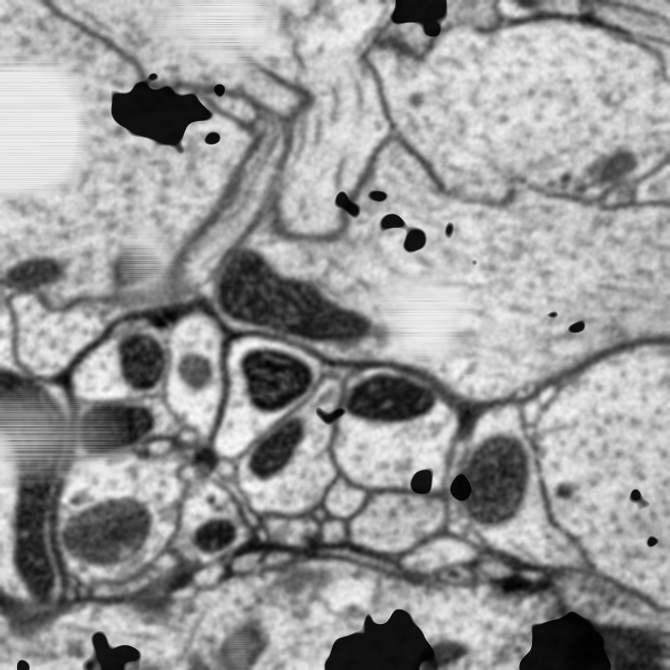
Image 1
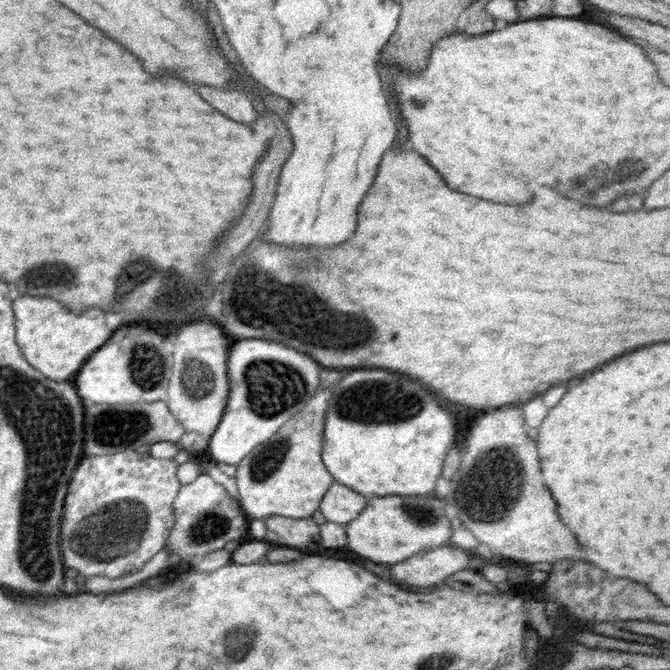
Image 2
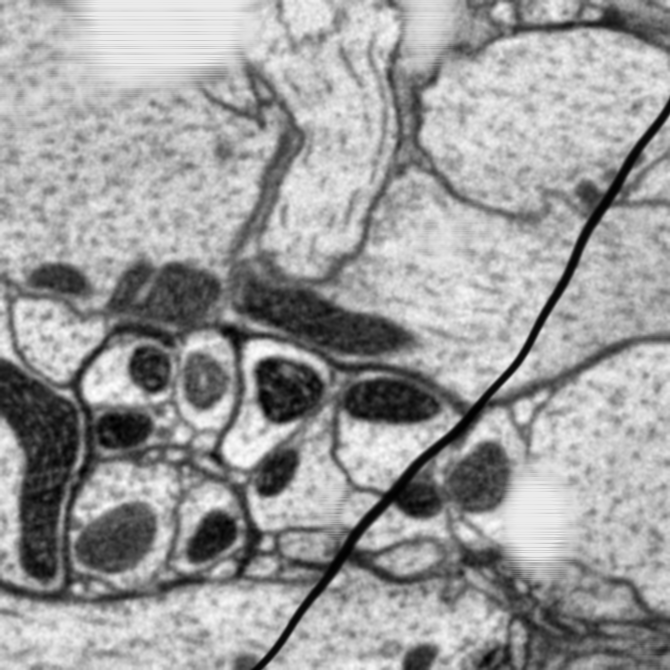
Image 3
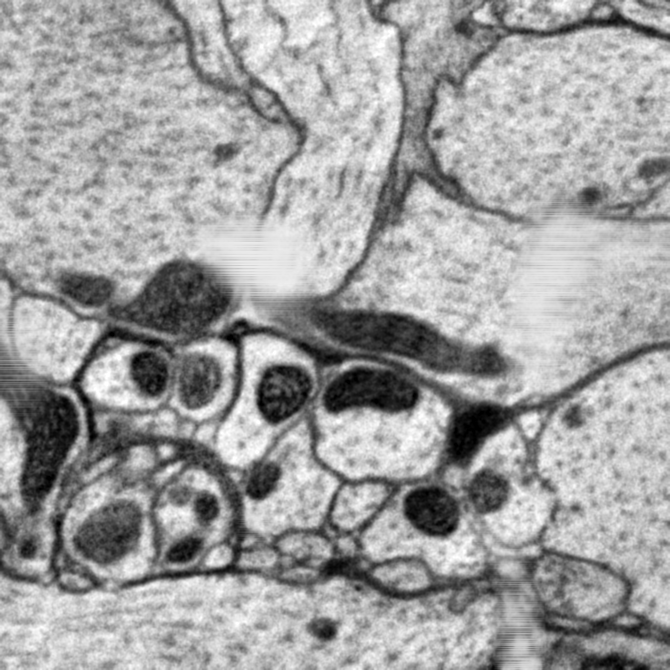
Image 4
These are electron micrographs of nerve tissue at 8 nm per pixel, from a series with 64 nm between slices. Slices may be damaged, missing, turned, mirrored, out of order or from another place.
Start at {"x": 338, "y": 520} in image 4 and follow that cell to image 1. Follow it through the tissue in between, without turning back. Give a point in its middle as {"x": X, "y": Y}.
{"x": 343, "y": 500}

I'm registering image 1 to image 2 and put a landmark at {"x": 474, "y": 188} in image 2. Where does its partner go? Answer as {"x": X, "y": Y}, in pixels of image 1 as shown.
{"x": 469, "y": 191}

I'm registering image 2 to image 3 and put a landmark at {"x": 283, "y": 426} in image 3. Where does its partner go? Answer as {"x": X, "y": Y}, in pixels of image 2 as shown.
{"x": 270, "y": 426}

